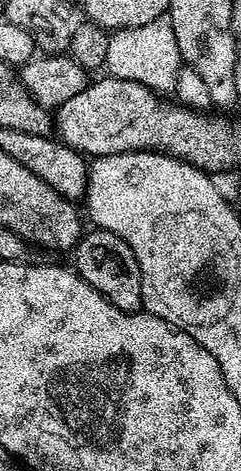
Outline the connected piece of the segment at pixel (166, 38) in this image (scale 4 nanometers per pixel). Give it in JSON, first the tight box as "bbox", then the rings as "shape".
{"bbox":[105,18,182,94],"shape":[[[159,18],[144,22],[142,26],[119,28],[109,33],[108,54],[105,71],[113,79],[140,82],[153,88],[159,94],[173,93],[176,86],[176,74],[182,69],[180,46],[176,46],[176,34],[172,34],[169,19]]]}

